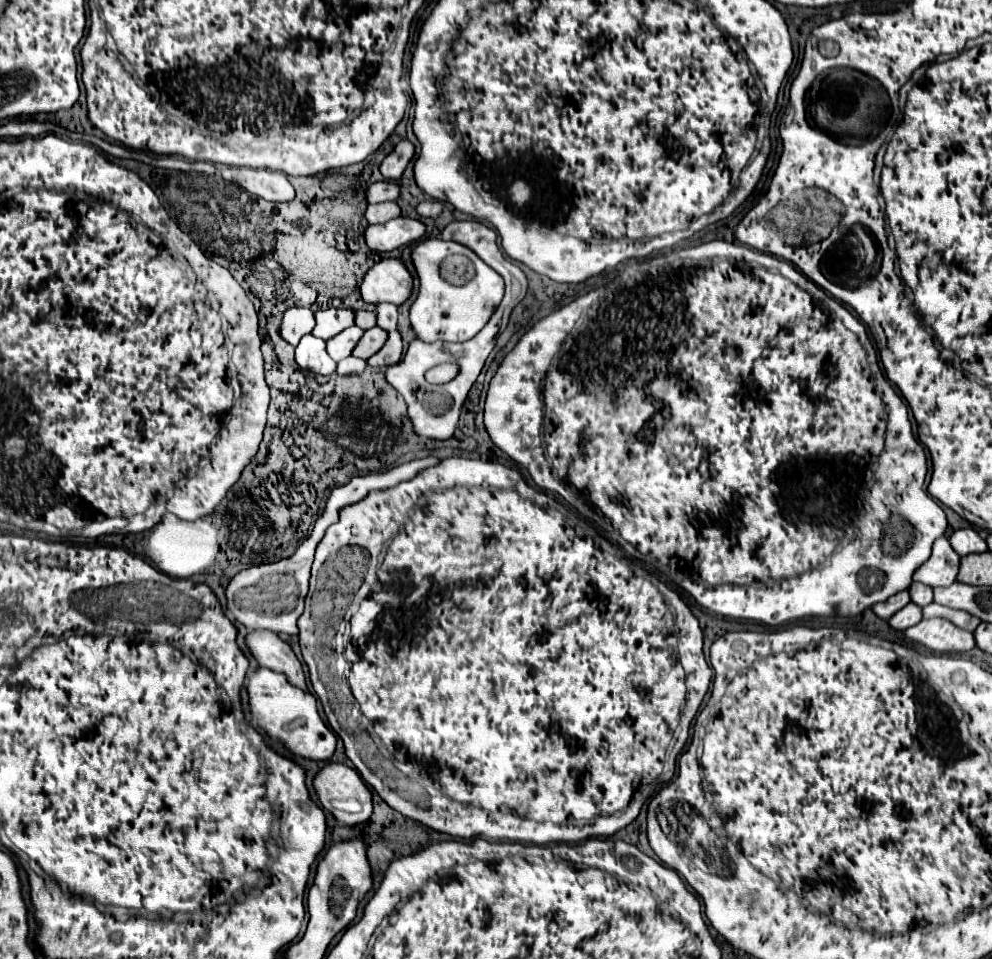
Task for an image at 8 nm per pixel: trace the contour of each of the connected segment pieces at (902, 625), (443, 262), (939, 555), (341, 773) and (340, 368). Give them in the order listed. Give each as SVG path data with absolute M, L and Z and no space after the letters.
M909 603L909 605L905 605L901 611L897 611L897 613L889 619L889 625L895 627L895 629L903 629L903 631L905 631L907 627L917 625L921 619L923 619L921 607L915 605L915 603Z
M425 239L413 249L413 265L421 285L417 299L411 305L411 325L417 337L425 343L461 343L475 337L503 299L505 281L501 275L487 263L481 263L481 259L461 243Z
M939 537L933 543L933 555L915 571L913 581L921 581L929 587L949 587L959 573L961 557L951 547L947 537Z
M343 763L325 765L319 771L319 775L315 777L315 791L317 791L321 807L331 811L335 815L335 819L343 821L345 825L359 825L363 821L367 821L373 813L373 795L369 791L369 787L365 785L365 781L361 779L361 775L355 769L351 769Z
M347 357L337 365L337 375L355 375L367 369L367 361L359 359L359 357Z

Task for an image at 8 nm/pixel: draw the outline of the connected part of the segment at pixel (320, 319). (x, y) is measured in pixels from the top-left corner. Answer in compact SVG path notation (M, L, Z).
M321 309L315 313L315 319L317 319L317 325L313 329L313 335L327 341L355 325L355 311L351 311L351 309Z

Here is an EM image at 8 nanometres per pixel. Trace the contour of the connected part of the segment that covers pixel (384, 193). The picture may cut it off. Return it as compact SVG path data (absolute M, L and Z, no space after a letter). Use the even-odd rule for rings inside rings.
M381 181L373 183L367 189L369 203L383 203L383 201L397 201L401 197L401 187L395 181Z

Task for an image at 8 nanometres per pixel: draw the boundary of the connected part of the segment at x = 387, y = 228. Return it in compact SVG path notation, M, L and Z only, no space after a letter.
M397 217L381 225L369 225L365 229L365 239L369 249L377 253L387 253L397 247L419 241L425 235L425 223L411 217Z

